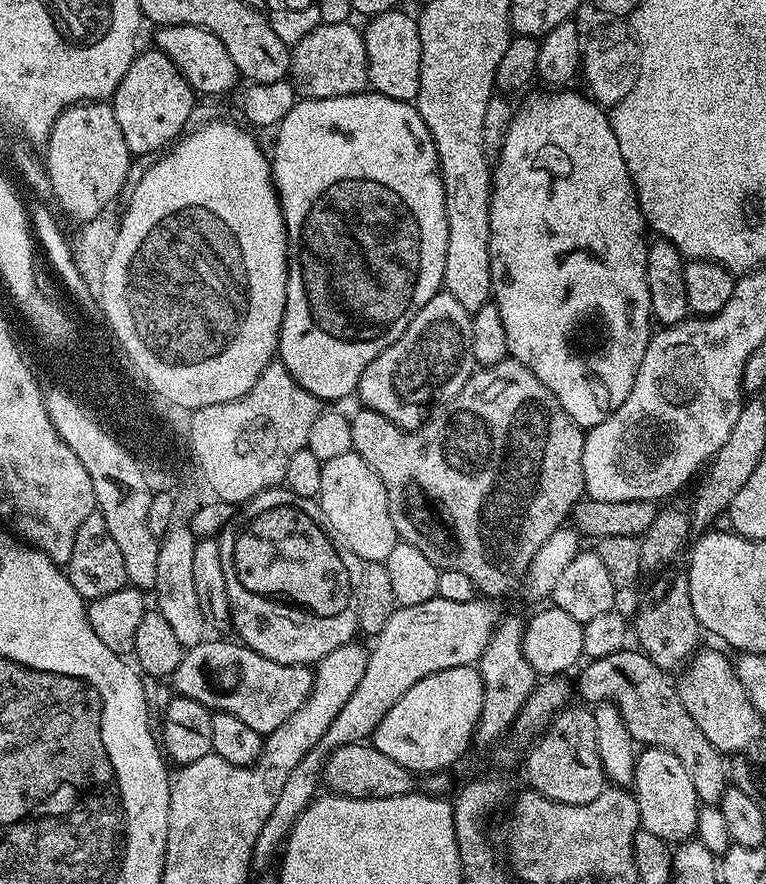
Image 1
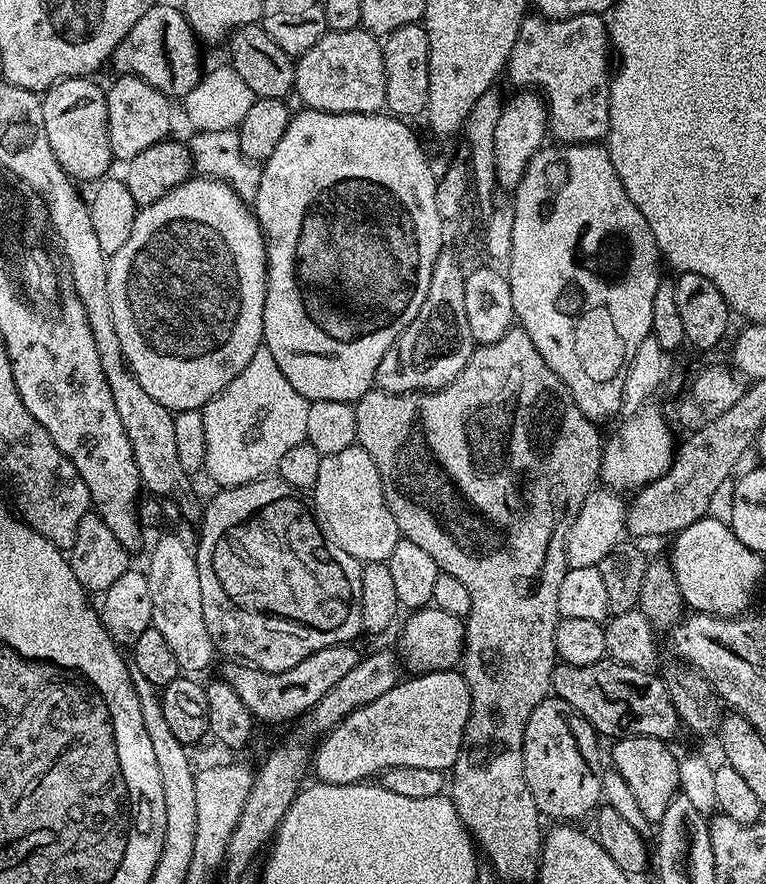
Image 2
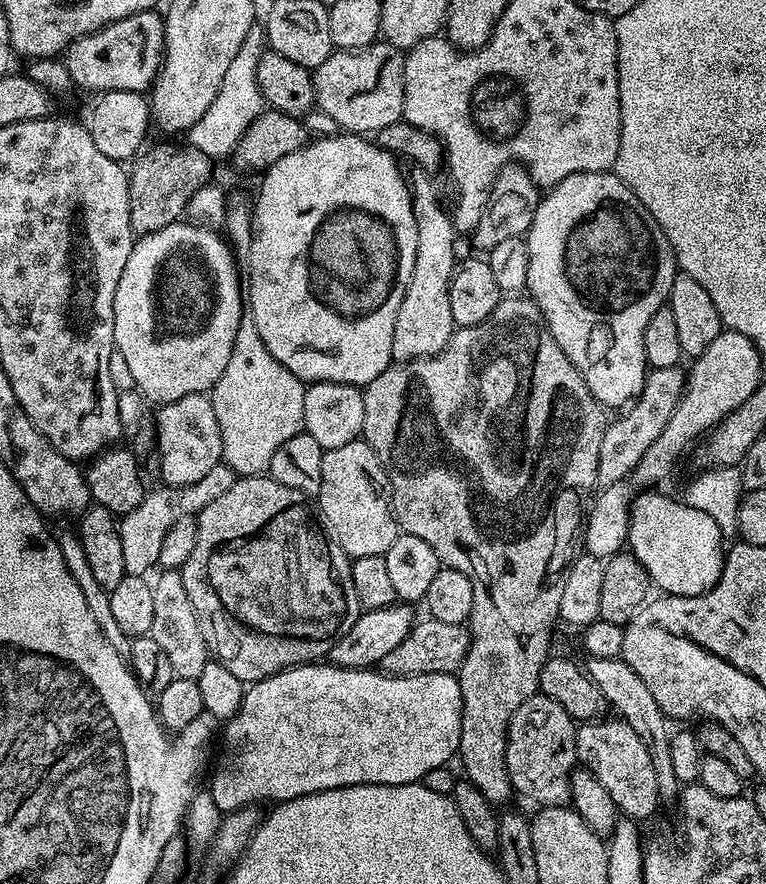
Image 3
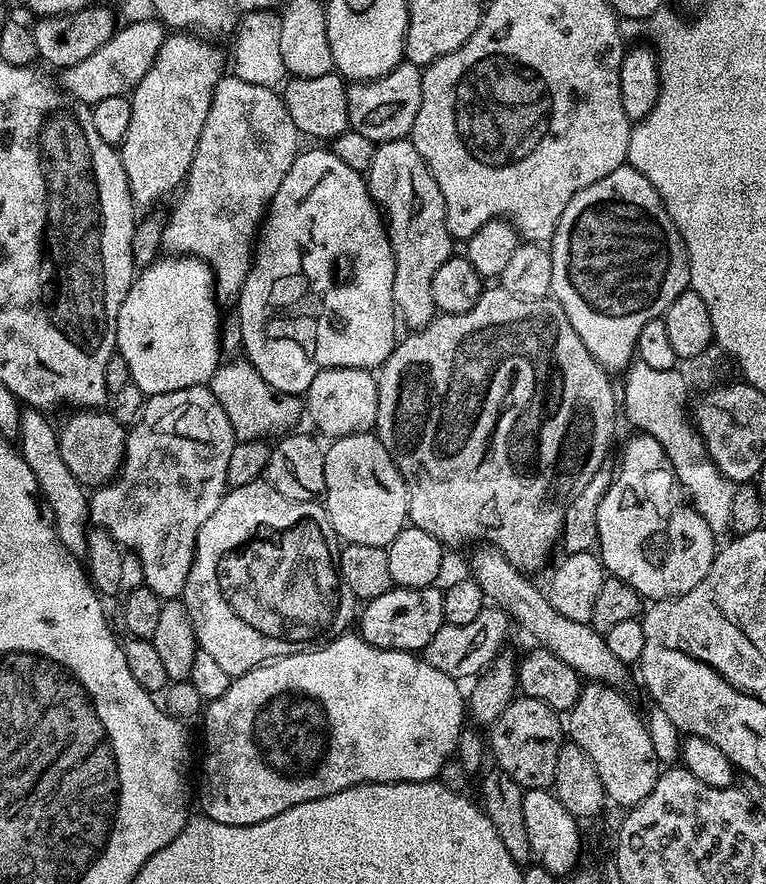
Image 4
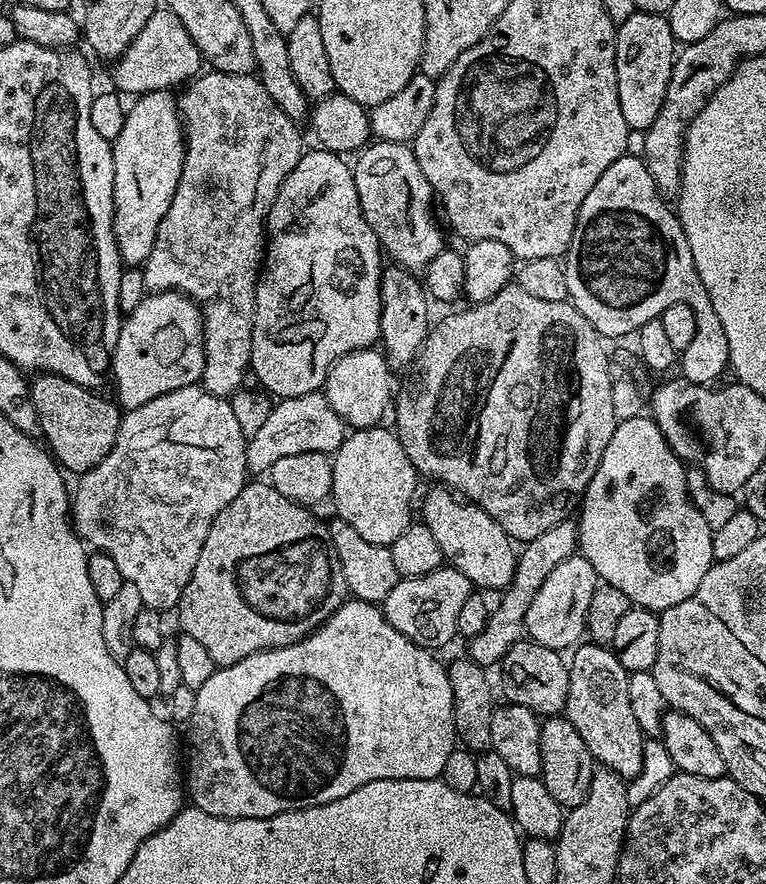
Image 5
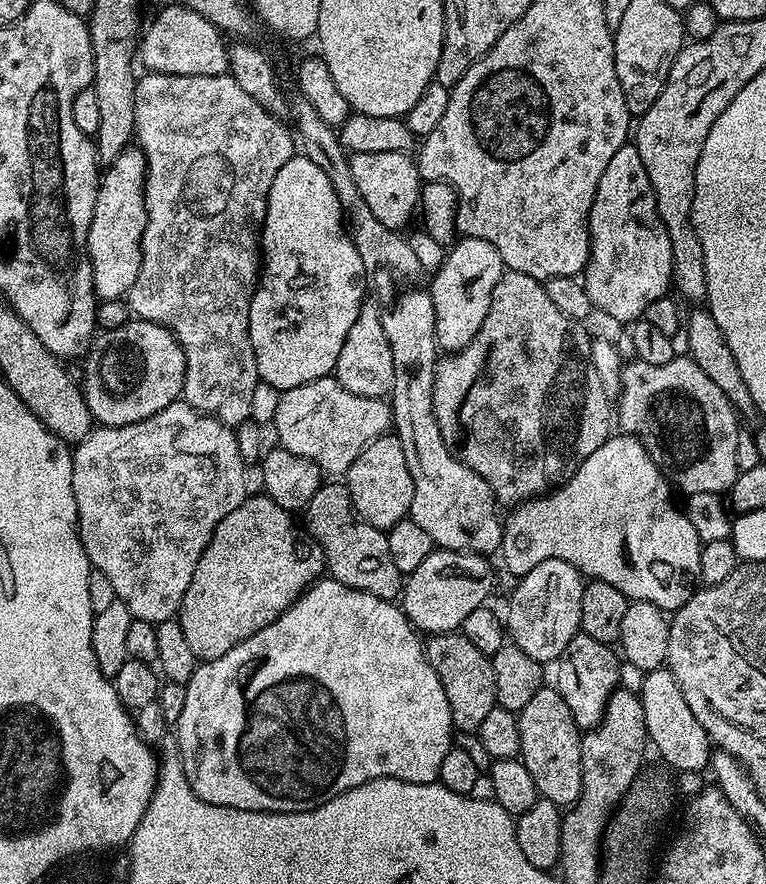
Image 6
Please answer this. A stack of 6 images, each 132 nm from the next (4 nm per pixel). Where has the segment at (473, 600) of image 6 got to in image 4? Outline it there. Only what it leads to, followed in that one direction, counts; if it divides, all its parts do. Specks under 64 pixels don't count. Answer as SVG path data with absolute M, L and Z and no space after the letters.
M393 586L386 594L378 594L378 598L367 601L363 605L358 616L359 635L376 648L423 653L430 638L434 638L434 634L438 634L440 627L445 624L443 601L444 593L436 586L421 589Z

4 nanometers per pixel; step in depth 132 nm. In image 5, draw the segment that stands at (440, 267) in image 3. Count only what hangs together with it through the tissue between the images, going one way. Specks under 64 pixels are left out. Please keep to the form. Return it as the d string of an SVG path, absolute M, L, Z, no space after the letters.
M376 140L369 143L355 160L351 169L358 202L366 222L370 222L380 240L381 249L387 255L389 252L399 267L413 274L423 273L424 267L444 251L446 241L432 217L434 193L430 182L426 182L426 174L422 174L422 166L418 166L418 158L408 144Z

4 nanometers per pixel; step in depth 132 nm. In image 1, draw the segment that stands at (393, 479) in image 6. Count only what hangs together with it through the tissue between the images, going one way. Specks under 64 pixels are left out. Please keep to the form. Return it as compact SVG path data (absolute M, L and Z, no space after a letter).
M356 452L341 454L322 463L322 490L318 497L320 512L328 528L362 562L382 564L398 542L390 518L390 502L382 478L374 474L370 462Z

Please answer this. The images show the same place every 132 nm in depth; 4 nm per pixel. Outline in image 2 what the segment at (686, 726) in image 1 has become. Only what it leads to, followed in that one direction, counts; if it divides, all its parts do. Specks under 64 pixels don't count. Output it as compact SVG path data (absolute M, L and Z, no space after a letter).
M611 658L577 668L560 662L552 671L552 692L559 700L574 706L577 714L589 720L601 737L645 736L668 742L682 728L674 702L670 702L667 683L648 668L620 664Z

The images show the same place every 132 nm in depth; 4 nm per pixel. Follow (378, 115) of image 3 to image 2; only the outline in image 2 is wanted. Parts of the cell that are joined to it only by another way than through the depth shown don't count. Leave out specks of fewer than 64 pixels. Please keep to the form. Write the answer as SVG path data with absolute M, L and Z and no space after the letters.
M355 28L354 30L342 30L341 32L325 32L322 38L318 38L318 42L314 42L314 46L310 46L310 50L306 50L306 54L302 54L296 61L296 83L294 85L295 95L300 95L300 100L305 109L313 108L319 112L333 112L334 114L350 114L351 112L378 112L386 105L386 74L384 73L384 50L381 41L377 37L371 36L363 28Z

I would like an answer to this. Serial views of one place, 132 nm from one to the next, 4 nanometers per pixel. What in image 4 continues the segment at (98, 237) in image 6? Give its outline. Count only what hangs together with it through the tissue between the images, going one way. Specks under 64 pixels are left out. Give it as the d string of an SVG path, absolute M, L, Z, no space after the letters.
M190 34L165 35L158 50L158 58L154 58L154 66L146 70L142 82L138 82L138 86L130 93L130 127L126 129L126 138L118 146L118 151L126 170L132 202L137 209L158 203L167 192L172 192L175 188L177 191L188 178L190 162L194 158L194 150L198 146L198 138L210 110L216 83L226 72L224 56L216 48L219 47Z

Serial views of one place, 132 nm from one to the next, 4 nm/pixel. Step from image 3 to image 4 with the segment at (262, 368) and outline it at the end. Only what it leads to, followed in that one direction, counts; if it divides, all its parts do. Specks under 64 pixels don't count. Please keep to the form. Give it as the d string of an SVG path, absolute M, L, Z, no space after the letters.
M239 359L232 360L229 364L228 361L221 363L210 381L214 398L218 398L222 410L226 410L226 418L230 418L230 426L237 441L264 440L271 432L280 434L291 429L288 427L298 423L300 416L302 420L300 396L287 396L284 392L276 392L247 359Z

